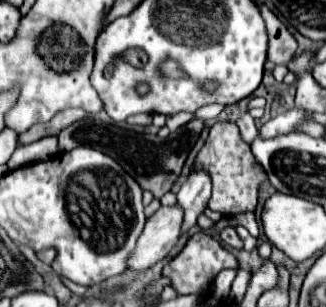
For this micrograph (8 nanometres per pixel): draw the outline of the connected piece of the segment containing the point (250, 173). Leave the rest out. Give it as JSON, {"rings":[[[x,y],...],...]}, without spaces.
{"rings":[[[215,122],[205,146],[197,156],[197,164],[201,164],[211,180],[213,180],[213,196],[209,200],[209,208],[221,212],[223,216],[231,216],[237,212],[251,212],[257,206],[257,190],[259,184],[267,180],[265,170],[255,162],[251,148],[241,140],[239,128],[233,122]]]}

